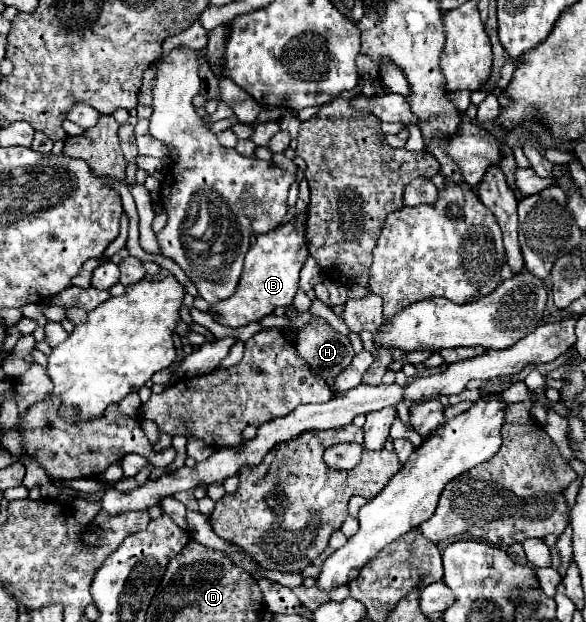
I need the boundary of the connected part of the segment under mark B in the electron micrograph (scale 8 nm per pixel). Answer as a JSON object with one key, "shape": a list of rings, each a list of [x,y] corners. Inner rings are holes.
{"shape":[[[293,220],[267,234],[255,236],[255,242],[251,244],[251,248],[245,256],[243,274],[241,274],[235,294],[213,306],[213,310],[211,310],[213,320],[217,320],[221,326],[239,328],[239,326],[247,326],[251,322],[261,320],[263,316],[271,314],[277,306],[291,304],[293,296],[297,292],[299,270],[301,270],[305,258],[307,258],[305,230],[297,230]]]}

